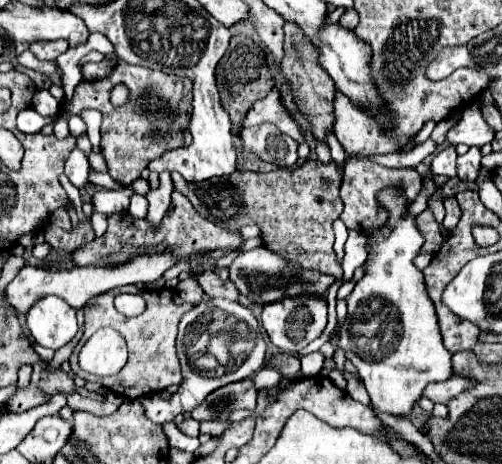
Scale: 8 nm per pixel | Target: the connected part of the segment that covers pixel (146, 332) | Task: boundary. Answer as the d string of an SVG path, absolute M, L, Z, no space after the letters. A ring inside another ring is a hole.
M127 287L127 293L139 293L139 295L145 295L145 301L147 301L147 309L139 315L139 317L133 317L133 319L127 319L125 315L117 313L115 305L113 305L113 299L115 295L119 295L121 291L107 291L107 293L101 293L101 295L95 295L93 299L89 299L89 303L83 307L85 311L85 327L83 327L83 337L81 341L75 345L71 357L69 357L69 363L71 363L71 369L75 371L75 375L79 375L81 379L85 381L97 381L101 383L103 387L107 387L109 391L125 397L125 399L137 399L137 397L143 397L143 395L149 395L149 391L163 391L165 387L171 385L179 385L183 380L181 373L181 366L179 359L177 359L177 353L175 353L175 337L177 337L177 323L179 319L183 317L183 313L187 313L193 305L191 303L185 303L181 301L181 297L177 295L177 291L171 291L171 289L129 289ZM99 327L113 327L115 331L119 331L125 341L127 341L127 347L129 347L129 361L127 365L113 377L99 377L99 375L91 375L83 369L79 369L79 363L77 363L77 355L79 355L79 349L81 345L85 343L85 339L89 339L91 333L95 333Z

